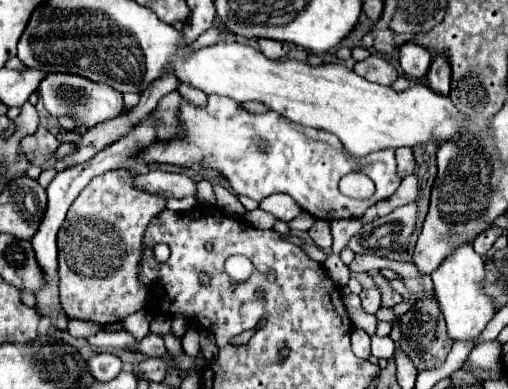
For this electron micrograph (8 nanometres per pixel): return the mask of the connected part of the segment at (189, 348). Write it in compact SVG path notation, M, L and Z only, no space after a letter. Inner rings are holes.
M189 329L182 338L182 348L189 356L196 356L200 352L200 337L197 331Z

